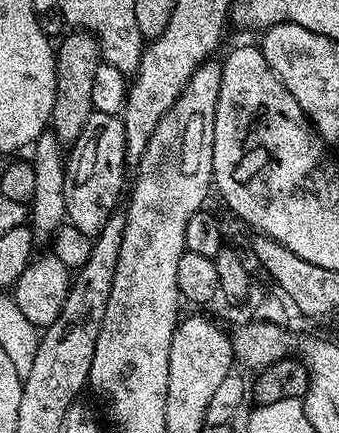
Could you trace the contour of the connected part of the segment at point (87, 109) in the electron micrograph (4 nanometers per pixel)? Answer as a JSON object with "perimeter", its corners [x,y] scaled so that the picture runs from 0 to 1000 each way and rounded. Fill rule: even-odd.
{"perimeter":[[[204,72],[174,99],[159,111],[165,206],[159,208],[159,254],[147,279],[147,303],[165,312],[165,323],[177,335],[209,337],[242,309],[242,291],[254,291],[254,273],[265,273],[271,261],[277,169],[289,164],[301,132],[289,97],[260,74]]]}

